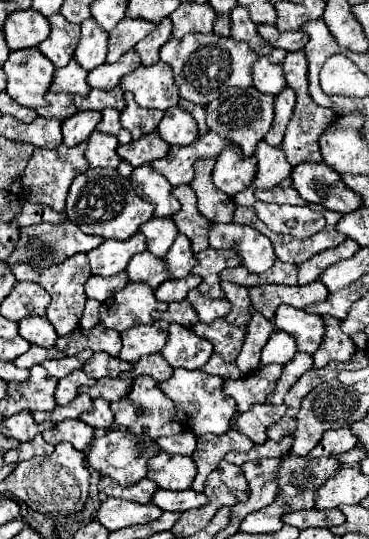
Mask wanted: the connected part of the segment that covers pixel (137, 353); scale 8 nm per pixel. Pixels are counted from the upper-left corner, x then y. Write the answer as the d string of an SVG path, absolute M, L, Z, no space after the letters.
M155 321L151 325L137 325L121 333L123 349L119 353L119 359L135 363L141 355L159 353L169 337L169 323L167 321Z

